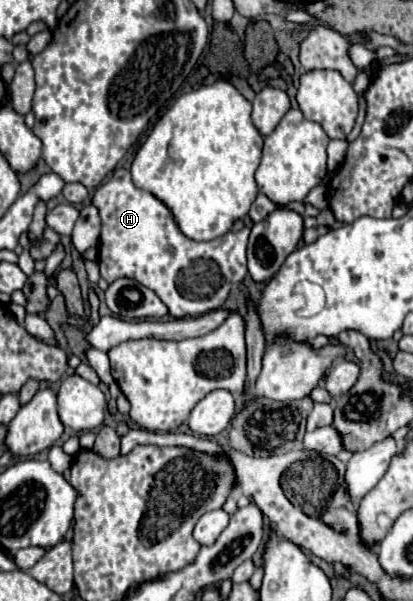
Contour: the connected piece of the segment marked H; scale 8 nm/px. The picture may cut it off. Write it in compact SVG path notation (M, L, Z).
M116 168L112 172L110 180L96 190L92 204L102 218L98 244L102 278L108 280L108 284L118 278L138 280L164 300L174 318L202 316L218 310L230 292L230 286L238 284L248 272L246 244L250 228L242 228L236 234L226 232L208 242L188 240L180 232L170 210L150 192L136 188L126 168Z

